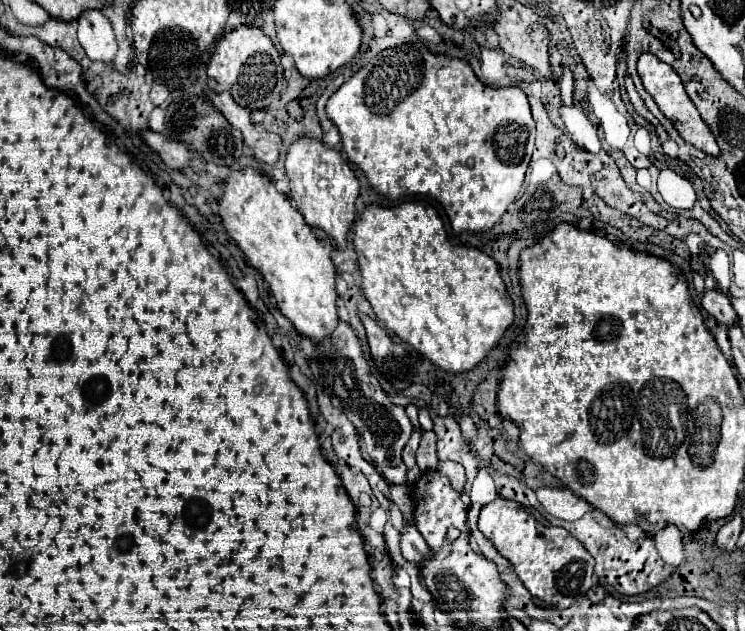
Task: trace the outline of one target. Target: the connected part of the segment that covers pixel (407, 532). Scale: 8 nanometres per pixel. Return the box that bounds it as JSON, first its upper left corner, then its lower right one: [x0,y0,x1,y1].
[400,521,432,565]

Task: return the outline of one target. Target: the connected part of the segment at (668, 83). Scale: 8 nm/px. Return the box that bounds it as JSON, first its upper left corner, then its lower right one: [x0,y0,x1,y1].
[636,53,720,155]

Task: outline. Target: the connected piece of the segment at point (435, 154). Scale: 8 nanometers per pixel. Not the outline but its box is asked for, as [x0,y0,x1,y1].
[326,41,536,233]

